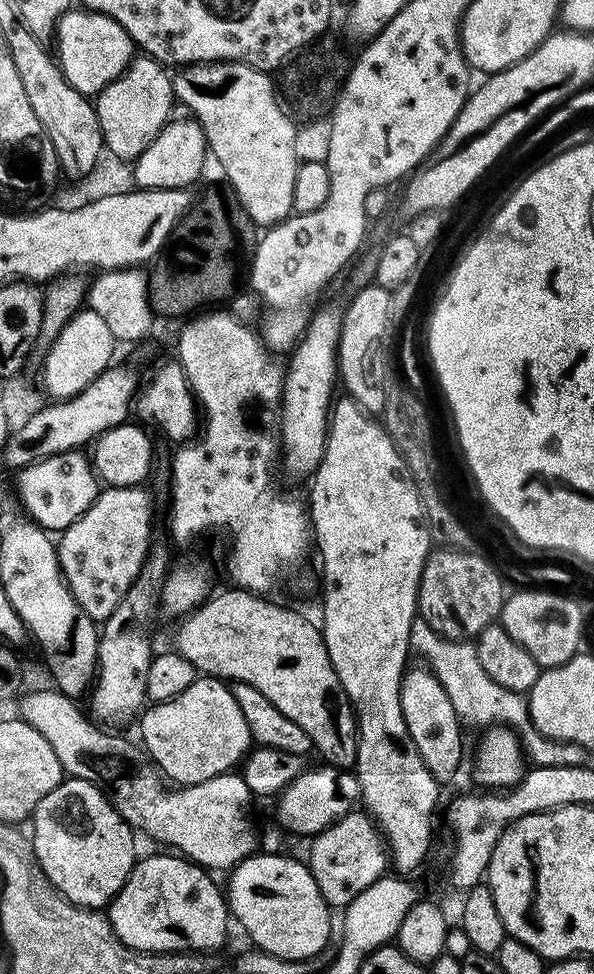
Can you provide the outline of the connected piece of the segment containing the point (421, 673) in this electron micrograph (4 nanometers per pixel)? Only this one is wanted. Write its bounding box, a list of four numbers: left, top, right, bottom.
[400,667,465,782]

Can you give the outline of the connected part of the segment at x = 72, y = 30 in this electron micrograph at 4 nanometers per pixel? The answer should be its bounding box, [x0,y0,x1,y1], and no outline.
[54,10,134,98]

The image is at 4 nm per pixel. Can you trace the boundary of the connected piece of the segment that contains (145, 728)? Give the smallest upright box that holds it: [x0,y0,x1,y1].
[139,675,254,786]

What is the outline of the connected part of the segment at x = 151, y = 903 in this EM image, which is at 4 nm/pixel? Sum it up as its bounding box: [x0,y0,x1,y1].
[106,854,230,953]

